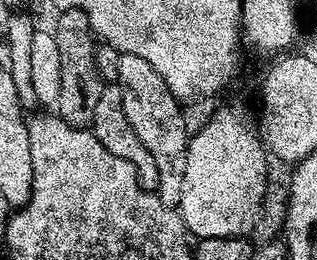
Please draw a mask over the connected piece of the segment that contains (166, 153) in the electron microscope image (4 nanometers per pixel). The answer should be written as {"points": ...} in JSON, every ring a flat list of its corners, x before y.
{"points":[[123,54,118,59,115,72,119,75,117,86,121,89,125,118,133,134,137,134,141,146,145,146,145,150,149,150,153,158,153,166,156,167,159,179,159,199,168,206,174,205,183,189,183,171,187,161,189,139,189,131,187,132,182,118,179,117,180,101,163,87,163,80,143,58]]}

